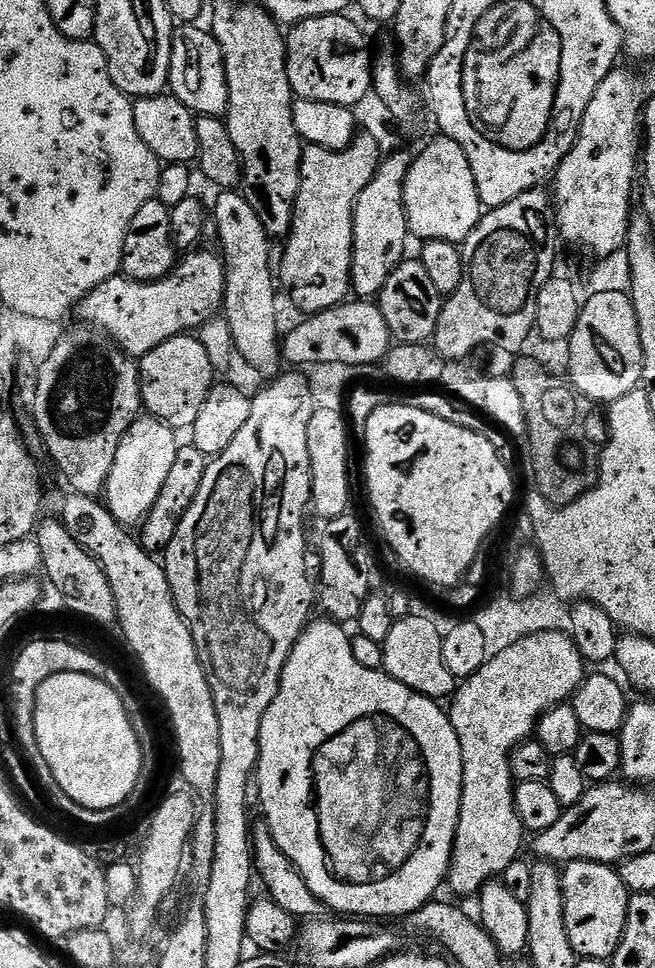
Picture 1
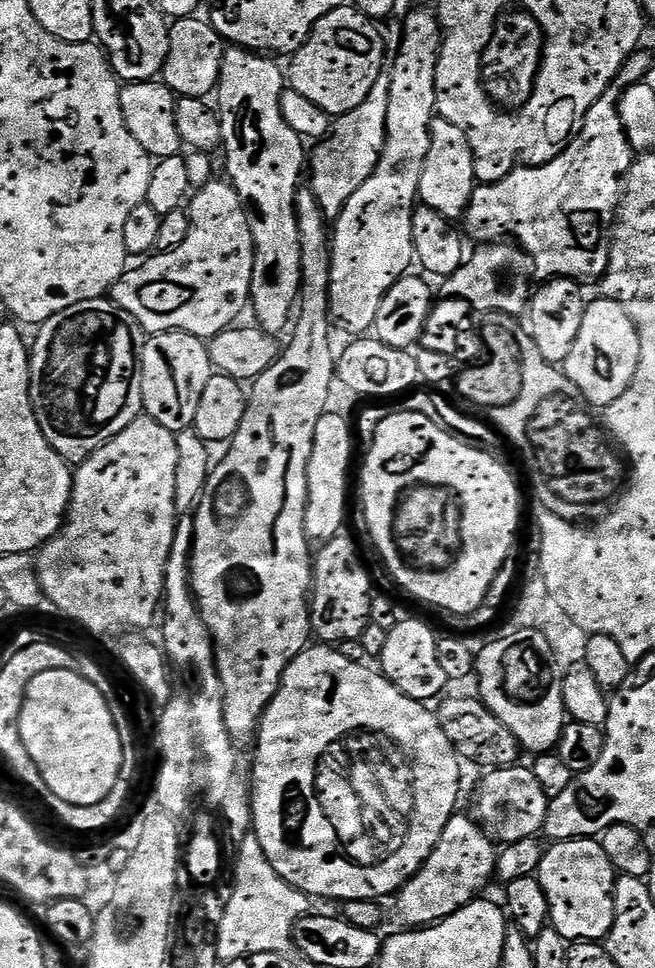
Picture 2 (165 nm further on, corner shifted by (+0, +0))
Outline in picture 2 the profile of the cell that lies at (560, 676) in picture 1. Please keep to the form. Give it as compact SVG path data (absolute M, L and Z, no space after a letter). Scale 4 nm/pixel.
M453 814L446 822L446 830L442 830L442 838L434 846L430 858L421 866L411 878L405 882L403 888L395 893L396 916L401 920L401 925L409 929L419 929L421 926L429 926L437 921L447 918L455 911L462 909L468 903L477 899L480 892L488 883L493 883L496 875L497 845L485 834L484 829L476 823L471 815L460 816Z

